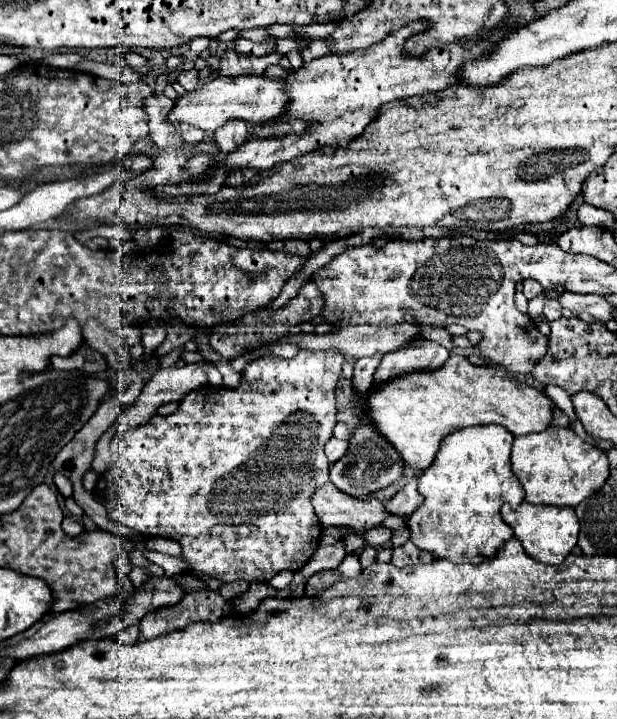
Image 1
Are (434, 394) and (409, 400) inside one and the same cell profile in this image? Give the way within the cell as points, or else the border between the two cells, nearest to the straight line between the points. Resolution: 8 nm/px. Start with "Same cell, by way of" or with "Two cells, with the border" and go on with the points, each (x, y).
Same cell, by way of (420, 394)

